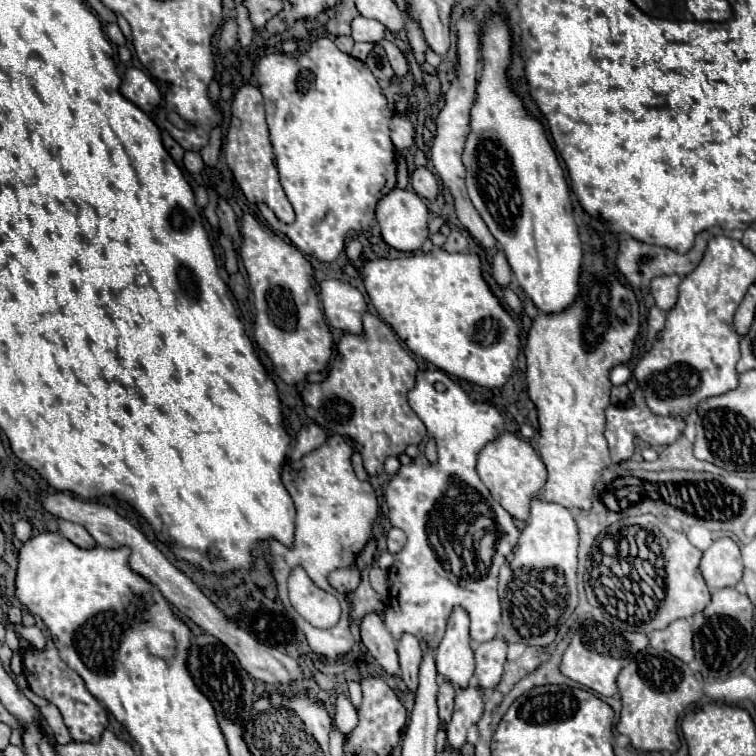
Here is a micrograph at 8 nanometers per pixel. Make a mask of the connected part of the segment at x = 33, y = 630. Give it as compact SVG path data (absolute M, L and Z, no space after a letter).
M5 621L5 625L11 627L11 629L15 629L19 633L19 637L27 639L35 649L41 649L45 645L45 635L37 627L25 627L23 623L9 623L9 621Z

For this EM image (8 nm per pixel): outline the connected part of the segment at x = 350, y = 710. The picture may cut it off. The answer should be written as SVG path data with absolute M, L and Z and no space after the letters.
M339 693L337 701L335 701L335 727L343 735L347 735L355 725L357 725L357 711L355 711L351 699L345 693Z

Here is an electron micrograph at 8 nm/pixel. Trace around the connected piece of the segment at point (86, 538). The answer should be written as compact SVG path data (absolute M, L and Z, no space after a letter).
M59 519L59 531L69 539L73 541L75 545L79 547L95 547L95 539L89 535L89 531L79 525L79 523L71 523L71 521L65 521L65 519Z

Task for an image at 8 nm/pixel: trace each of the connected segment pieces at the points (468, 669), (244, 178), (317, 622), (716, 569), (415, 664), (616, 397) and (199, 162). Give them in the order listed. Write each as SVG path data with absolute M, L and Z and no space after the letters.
M455 607L447 621L447 631L435 649L437 671L457 687L467 687L473 679L475 657L469 635L469 615L463 607Z
M241 85L233 97L231 103L231 123L227 129L227 143L225 143L225 159L229 169L233 171L233 177L237 179L241 191L251 203L267 203L275 215L283 223L293 223L295 221L295 211L279 183L279 173L269 141L269 131L265 123L265 109L263 109L263 95L257 87L253 85Z
M301 567L291 573L288 592L294 609L315 627L331 628L339 621L339 601L331 593L317 589Z
M717 539L701 559L701 573L709 587L735 587L743 575L739 545L729 539Z
M403 633L397 641L397 655L399 655L399 663L401 663L401 677L407 683L407 687L411 691L417 689L417 671L419 671L419 663L421 663L421 643L415 635L407 635Z
M617 385L611 389L611 403L613 405L627 405L631 401L631 393L627 385Z
M187 151L183 157L183 163L185 163L189 173L199 173L203 169L203 159L197 151Z

